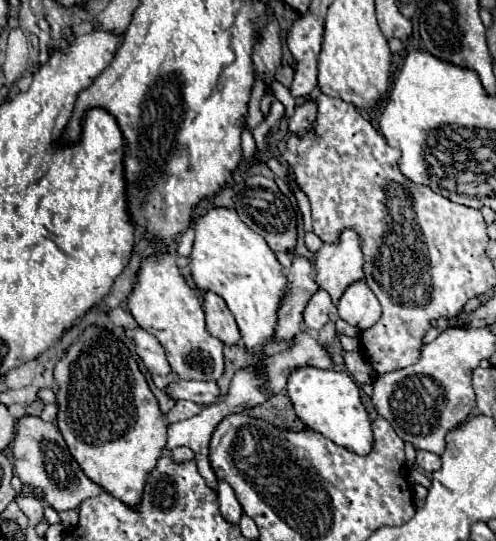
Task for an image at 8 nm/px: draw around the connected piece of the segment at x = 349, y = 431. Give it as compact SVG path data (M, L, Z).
M298 367L290 373L288 385L286 385L288 397L292 401L292 407L298 415L298 419L312 431L322 433L330 441L334 441L340 447L346 447L352 453L368 455L372 449L372 429L370 429L370 417L360 401L360 389L350 379L348 373L334 371L334 369L316 369L316 367Z

